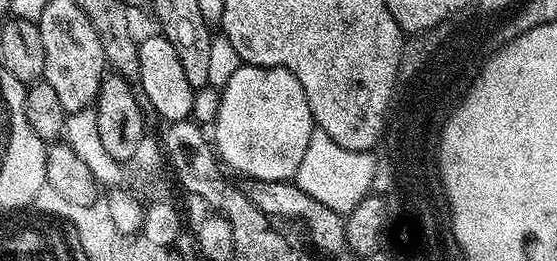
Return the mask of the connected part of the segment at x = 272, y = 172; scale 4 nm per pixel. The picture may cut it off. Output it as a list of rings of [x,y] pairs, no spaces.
[[[242,63],[220,92],[222,102],[218,118],[212,122],[212,145],[221,164],[226,164],[234,173],[243,173],[250,181],[291,180],[298,172],[300,159],[304,159],[304,151],[308,151],[308,139],[316,128],[300,79],[287,69]]]

